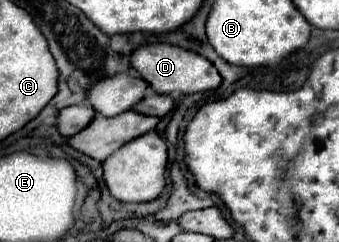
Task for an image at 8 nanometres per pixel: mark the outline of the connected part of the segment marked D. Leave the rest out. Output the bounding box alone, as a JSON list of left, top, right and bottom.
[132,43,222,95]

